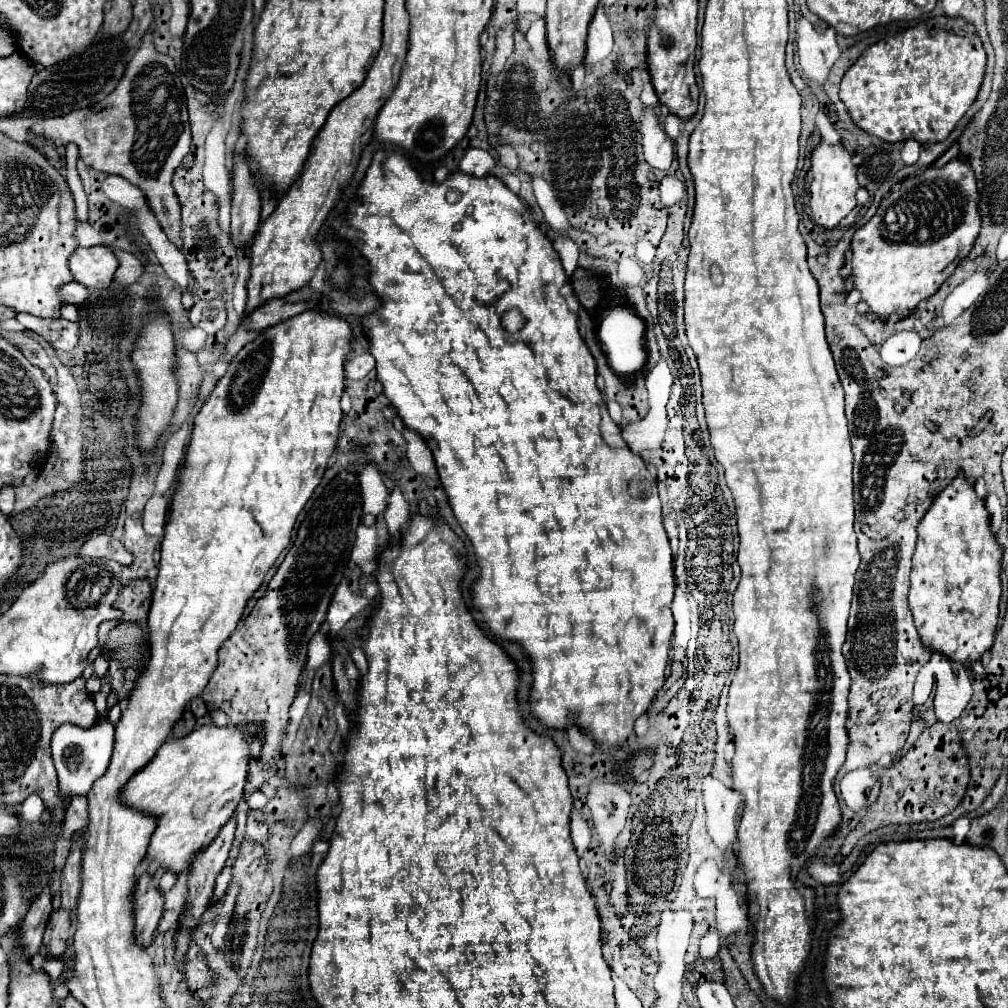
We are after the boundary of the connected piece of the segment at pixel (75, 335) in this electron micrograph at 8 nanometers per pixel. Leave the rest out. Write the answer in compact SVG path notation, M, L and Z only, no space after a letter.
M18 313L16 319L28 331L34 331L42 335L46 341L50 341L50 345L58 351L72 351L80 341L78 323L66 319L42 319L42 317L32 317L28 313Z

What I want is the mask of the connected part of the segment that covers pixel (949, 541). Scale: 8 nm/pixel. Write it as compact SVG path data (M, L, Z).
M956 477L932 503L928 513L918 525L918 543L912 557L910 573L910 611L918 629L920 641L926 649L940 653L952 661L970 667L968 663L980 661L980 657L992 647L994 633L998 627L998 601L1000 601L1000 559L1002 549L990 533L990 519L984 503L976 497L974 487L964 479Z

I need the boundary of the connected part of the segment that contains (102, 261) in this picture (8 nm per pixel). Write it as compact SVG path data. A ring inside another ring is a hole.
M96 245L88 249L76 249L70 257L70 271L74 281L88 289L110 287L114 273L118 269L118 259L114 251L106 245Z

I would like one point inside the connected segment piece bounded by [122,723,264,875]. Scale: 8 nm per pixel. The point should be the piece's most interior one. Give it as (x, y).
(193, 785)

